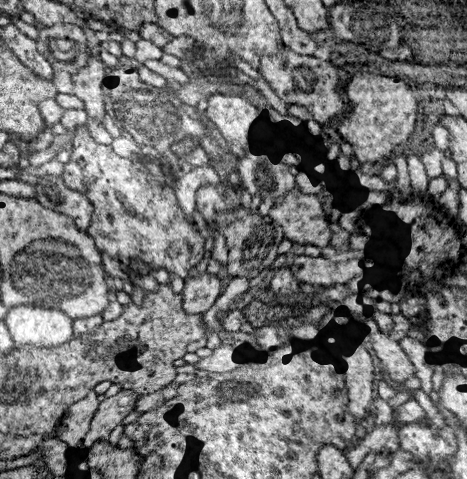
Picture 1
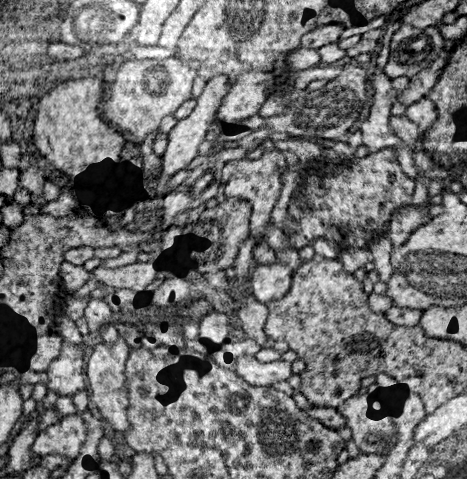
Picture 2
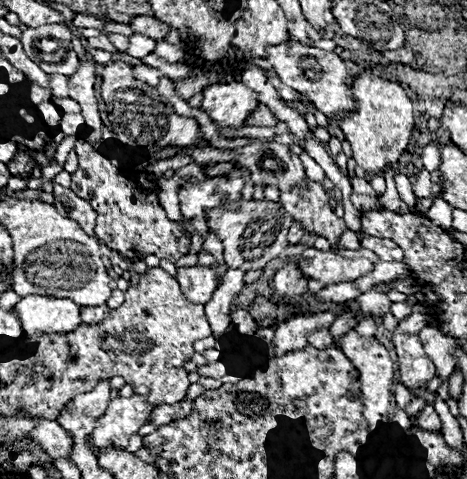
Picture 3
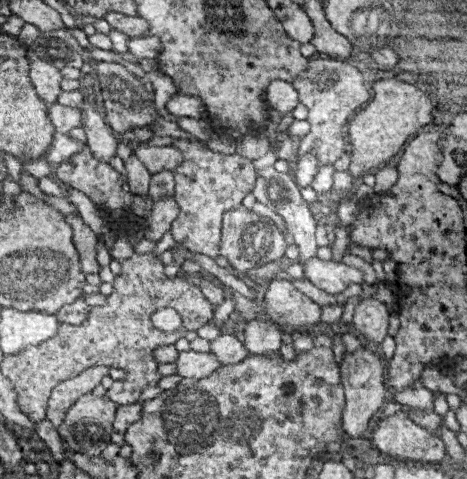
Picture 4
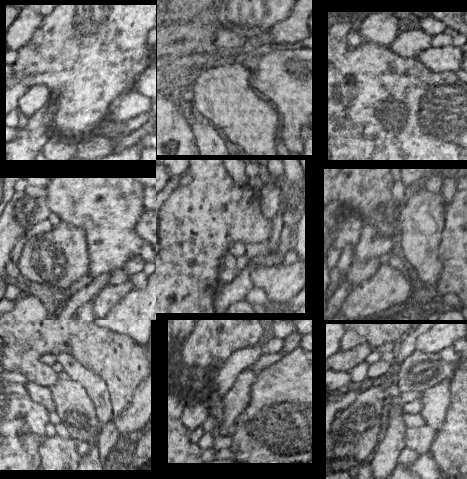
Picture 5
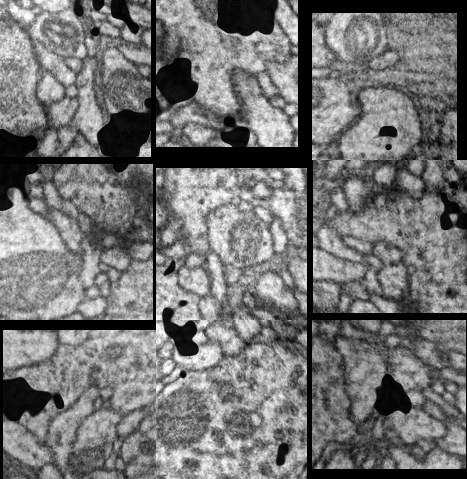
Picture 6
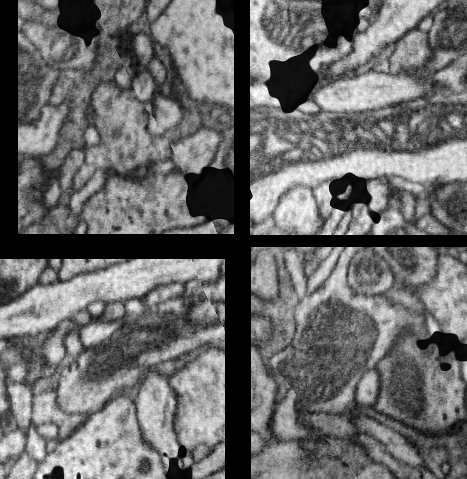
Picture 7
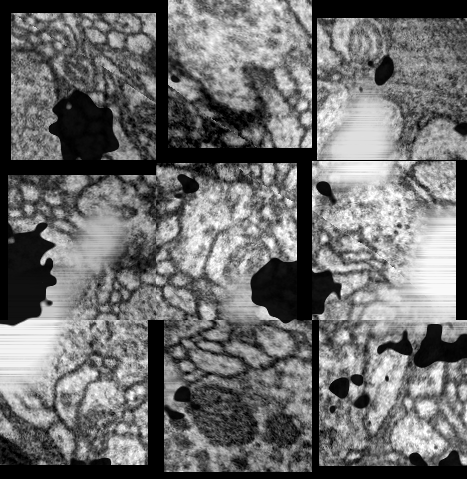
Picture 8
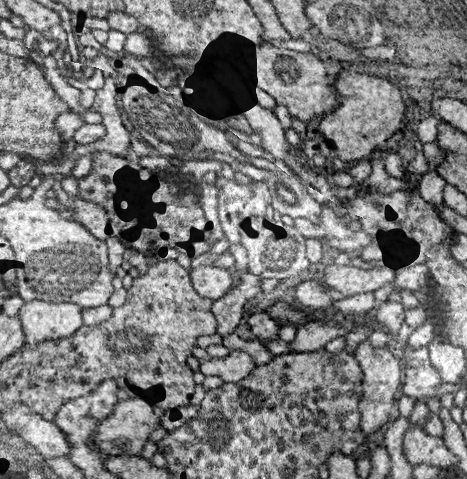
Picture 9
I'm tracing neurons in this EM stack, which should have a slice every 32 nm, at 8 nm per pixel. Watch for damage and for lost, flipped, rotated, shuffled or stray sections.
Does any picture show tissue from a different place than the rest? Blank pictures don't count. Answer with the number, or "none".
7

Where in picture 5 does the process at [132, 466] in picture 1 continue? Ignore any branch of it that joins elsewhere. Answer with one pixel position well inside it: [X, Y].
[60, 460]

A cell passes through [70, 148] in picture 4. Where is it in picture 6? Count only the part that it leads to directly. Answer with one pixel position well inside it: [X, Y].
[48, 145]

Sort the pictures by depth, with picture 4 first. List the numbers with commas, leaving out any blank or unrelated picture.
4, 5, 8, 6, 2, 9, 3, 1

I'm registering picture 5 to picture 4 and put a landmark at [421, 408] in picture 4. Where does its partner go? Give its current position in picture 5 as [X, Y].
[364, 263]

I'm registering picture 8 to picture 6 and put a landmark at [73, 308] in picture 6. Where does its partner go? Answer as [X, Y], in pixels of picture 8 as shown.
[93, 319]

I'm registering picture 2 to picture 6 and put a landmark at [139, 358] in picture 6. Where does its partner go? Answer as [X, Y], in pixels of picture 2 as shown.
[335, 356]

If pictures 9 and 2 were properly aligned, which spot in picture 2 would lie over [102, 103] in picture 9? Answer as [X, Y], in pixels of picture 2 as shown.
[388, 93]

